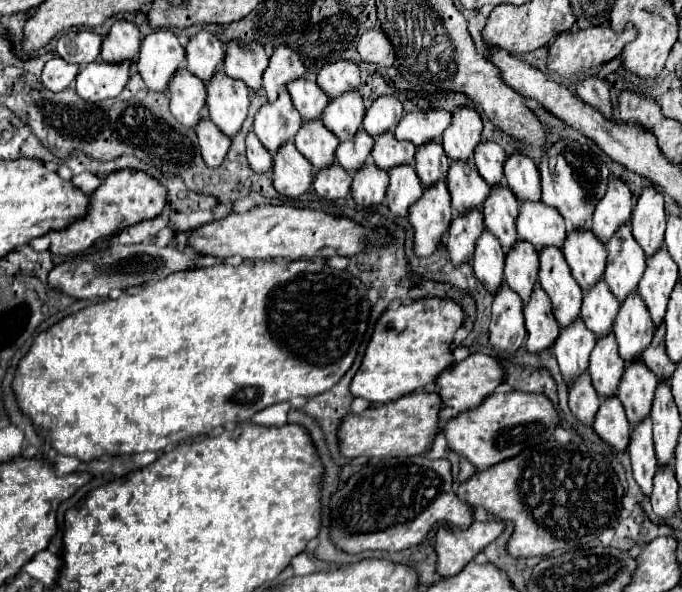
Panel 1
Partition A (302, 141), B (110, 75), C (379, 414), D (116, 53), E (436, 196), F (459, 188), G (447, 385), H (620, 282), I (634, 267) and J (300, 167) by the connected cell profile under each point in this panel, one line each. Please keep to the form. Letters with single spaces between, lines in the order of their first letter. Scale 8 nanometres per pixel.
A
B
C
D
E
F
G
H I
J

